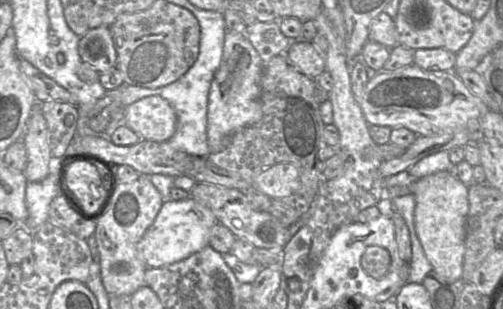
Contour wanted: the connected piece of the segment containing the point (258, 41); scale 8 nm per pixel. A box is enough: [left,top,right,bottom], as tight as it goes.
[245,21,292,63]

